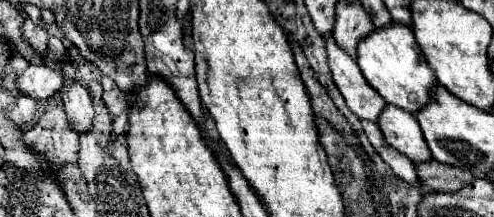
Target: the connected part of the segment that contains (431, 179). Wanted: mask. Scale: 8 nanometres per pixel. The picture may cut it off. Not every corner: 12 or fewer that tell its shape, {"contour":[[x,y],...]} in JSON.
{"contour":[[438,161],[416,165],[428,191],[460,191],[472,173]]}

